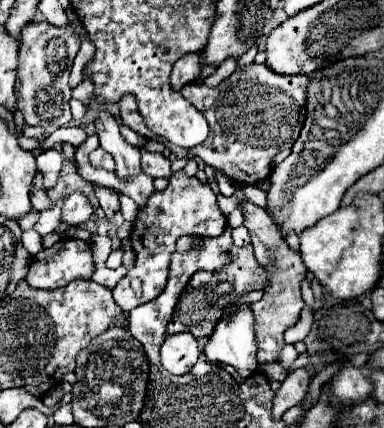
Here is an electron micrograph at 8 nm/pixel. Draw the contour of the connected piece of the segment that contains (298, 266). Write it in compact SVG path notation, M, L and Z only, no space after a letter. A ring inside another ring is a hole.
M250 202L242 204L244 210L244 226L248 228L252 236L252 246L256 260L268 274L268 286L264 288L264 296L260 302L252 304L252 314L254 314L254 330L256 330L256 342L258 342L258 354L256 360L260 366L268 362L278 362L278 356L284 348L284 330L292 324L298 322L300 310L304 308L302 296L300 296L300 282L306 278L308 270L296 250L292 250L286 240L282 238L278 226L272 222L268 212L260 206L254 206Z

